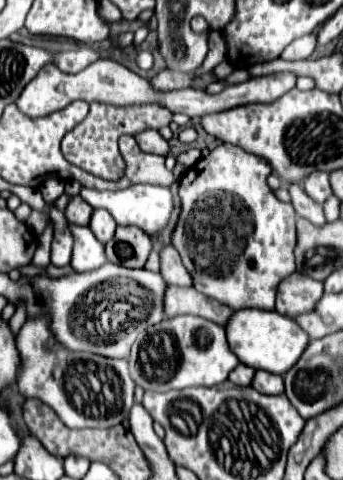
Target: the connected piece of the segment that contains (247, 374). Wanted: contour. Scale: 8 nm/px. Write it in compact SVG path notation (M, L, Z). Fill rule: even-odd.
M239 363L239 367L235 367L235 369L229 373L229 377L227 377L227 379L229 379L233 385L245 387L245 385L249 385L249 383L251 383L253 375L255 375L255 369L251 369L251 367L247 367L247 365Z

